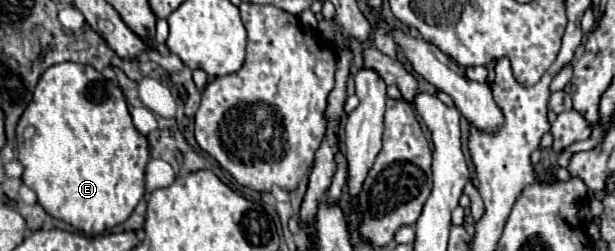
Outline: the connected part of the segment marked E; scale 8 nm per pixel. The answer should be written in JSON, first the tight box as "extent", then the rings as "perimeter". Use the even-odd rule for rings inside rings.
{"extent":[18,63,150,235],"perimeter":[[[58,63],[58,65],[52,65],[50,69],[44,71],[44,75],[40,77],[38,85],[36,85],[36,91],[34,91],[34,99],[32,103],[26,107],[20,123],[18,123],[18,161],[22,163],[24,167],[24,173],[22,181],[28,187],[32,187],[38,195],[38,203],[46,209],[48,215],[56,217],[56,219],[62,219],[70,225],[74,225],[76,229],[84,231],[86,235],[98,235],[106,229],[112,229],[114,225],[120,225],[122,221],[126,221],[134,207],[138,205],[138,201],[144,197],[146,193],[146,187],[144,187],[144,171],[146,171],[146,165],[148,165],[148,159],[150,159],[150,149],[148,149],[148,139],[134,127],[132,123],[132,117],[130,117],[130,111],[128,111],[128,103],[124,99],[124,93],[120,89],[118,83],[112,83],[110,79],[106,79],[100,71],[96,71],[94,67],[88,67],[88,65],[80,65],[80,63]],[[32,126],[36,129],[36,135],[32,137],[32,141],[26,141],[23,137],[23,132],[26,127]]]}

